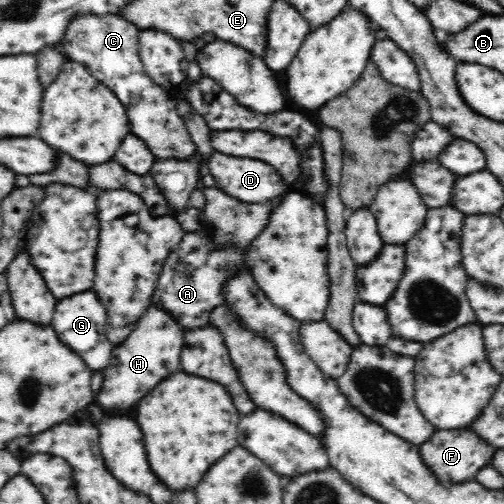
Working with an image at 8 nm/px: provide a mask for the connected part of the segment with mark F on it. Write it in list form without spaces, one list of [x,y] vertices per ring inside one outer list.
[[[438,430],[432,434],[428,442],[418,445],[418,452],[424,465],[430,469],[430,473],[444,485],[465,483],[474,480],[475,474],[480,468],[490,462],[494,456],[494,448],[480,440],[474,432],[470,430]]]

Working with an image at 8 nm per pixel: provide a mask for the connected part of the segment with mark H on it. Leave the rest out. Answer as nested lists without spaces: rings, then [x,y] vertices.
[[[152,305],[136,322],[134,330],[120,346],[112,350],[112,358],[108,368],[102,370],[104,382],[100,392],[95,396],[95,402],[110,412],[124,412],[136,408],[132,402],[144,398],[160,380],[166,380],[172,372],[180,370],[180,356],[184,346],[185,330],[164,309]]]

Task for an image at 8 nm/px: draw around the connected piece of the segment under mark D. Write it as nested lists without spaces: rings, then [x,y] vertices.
[[[214,152],[212,158],[208,159],[205,172],[212,175],[216,187],[243,203],[263,203],[276,196],[284,195],[290,189],[284,186],[282,176],[262,160],[234,158],[234,156],[224,156],[220,152]]]

